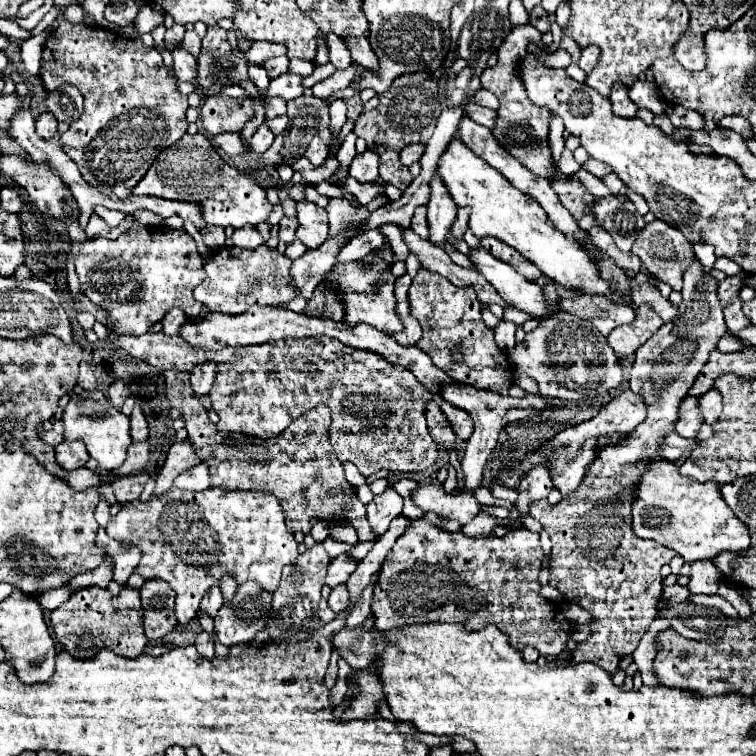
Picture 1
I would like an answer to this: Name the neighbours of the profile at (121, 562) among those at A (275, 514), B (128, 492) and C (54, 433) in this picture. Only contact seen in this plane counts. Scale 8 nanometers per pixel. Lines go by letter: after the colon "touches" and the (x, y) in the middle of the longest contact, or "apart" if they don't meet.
A: touches (128, 548)
B: apart
C: apart

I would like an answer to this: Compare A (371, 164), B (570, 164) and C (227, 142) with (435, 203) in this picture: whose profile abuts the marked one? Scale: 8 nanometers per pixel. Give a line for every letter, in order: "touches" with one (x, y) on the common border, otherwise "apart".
A: apart
B: apart
C: apart

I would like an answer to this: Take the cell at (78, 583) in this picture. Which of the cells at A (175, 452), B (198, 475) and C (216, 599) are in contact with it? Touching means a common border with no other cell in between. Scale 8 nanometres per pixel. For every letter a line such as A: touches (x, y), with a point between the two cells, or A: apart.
A: apart
B: apart
C: apart

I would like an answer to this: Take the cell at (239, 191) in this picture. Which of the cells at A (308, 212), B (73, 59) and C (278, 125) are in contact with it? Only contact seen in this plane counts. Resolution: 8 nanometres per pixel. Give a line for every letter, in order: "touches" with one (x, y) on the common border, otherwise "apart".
A: apart
B: touches (156, 159)
C: apart

